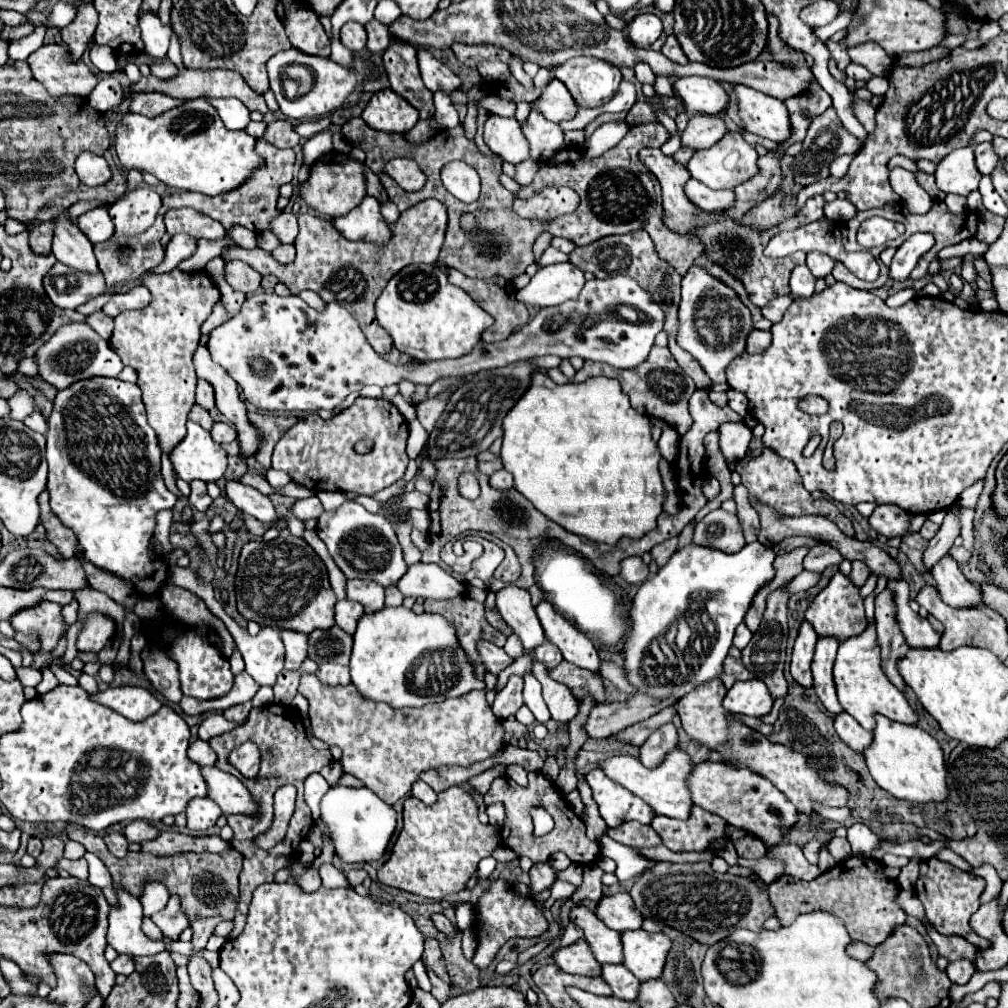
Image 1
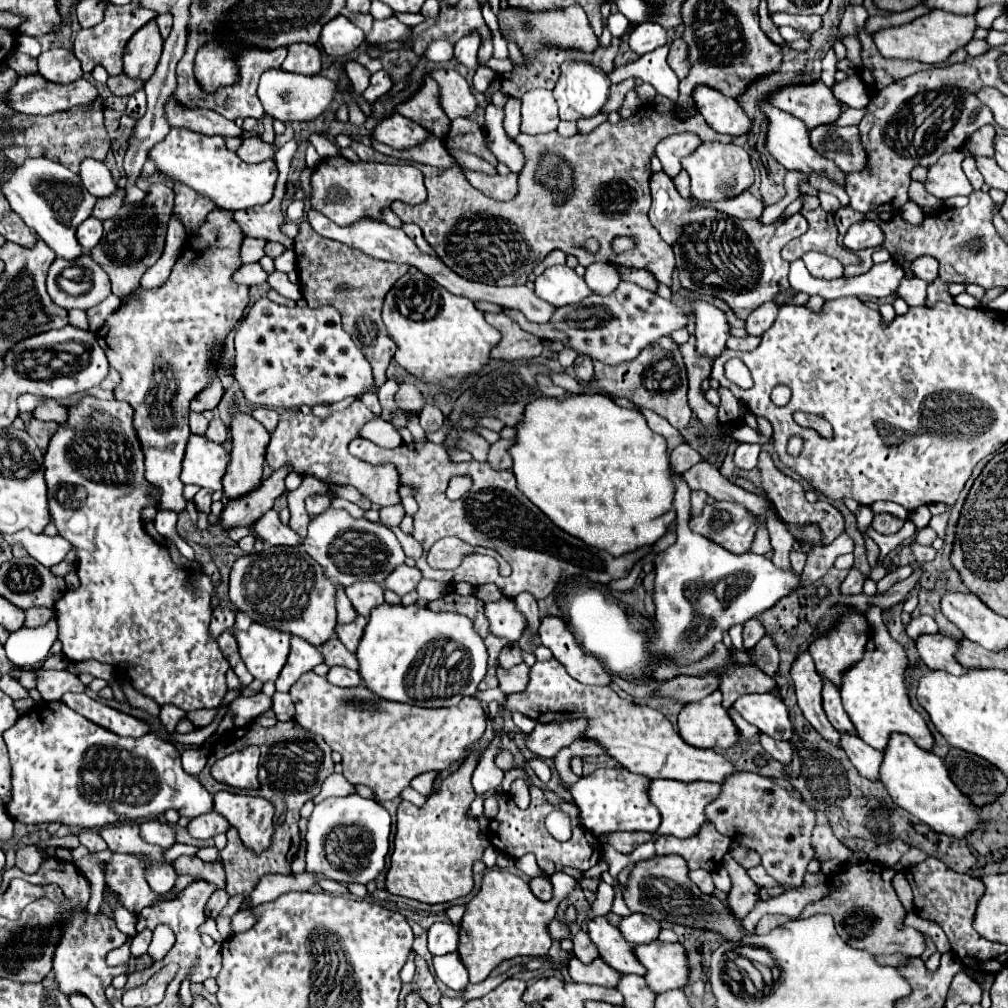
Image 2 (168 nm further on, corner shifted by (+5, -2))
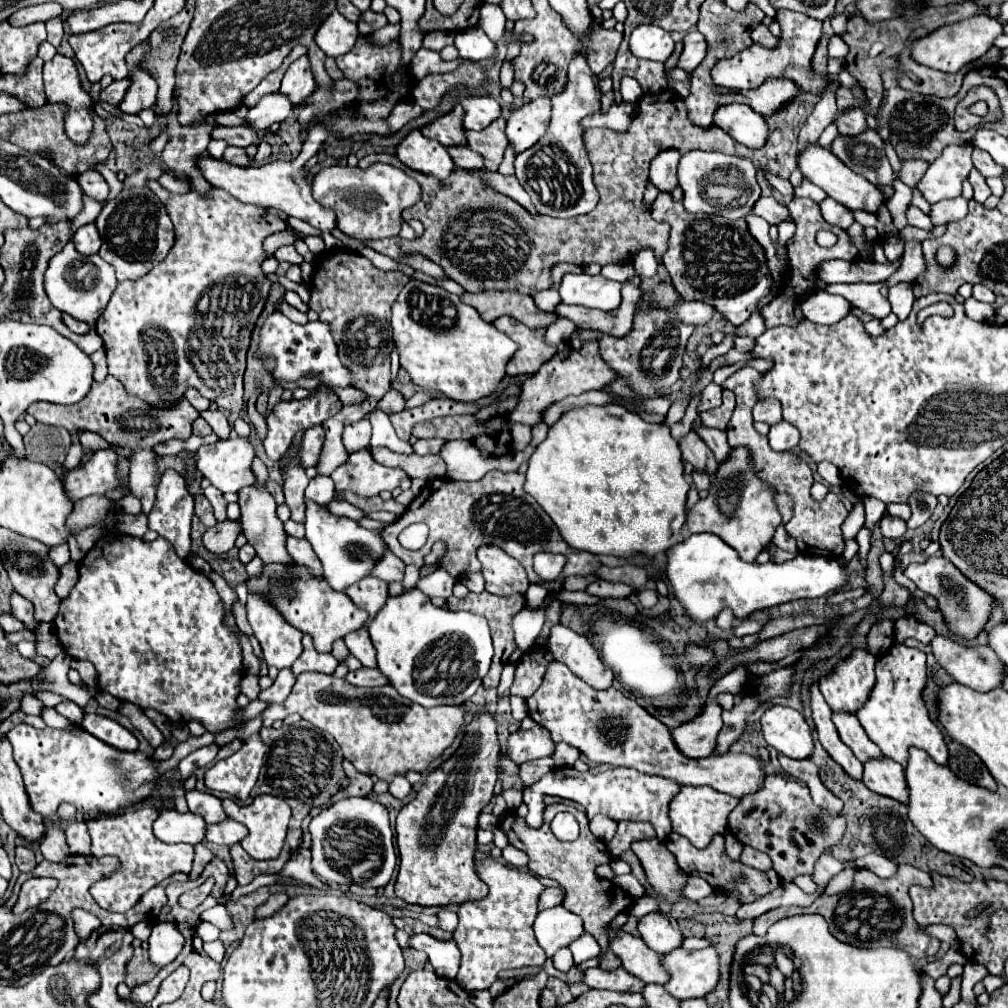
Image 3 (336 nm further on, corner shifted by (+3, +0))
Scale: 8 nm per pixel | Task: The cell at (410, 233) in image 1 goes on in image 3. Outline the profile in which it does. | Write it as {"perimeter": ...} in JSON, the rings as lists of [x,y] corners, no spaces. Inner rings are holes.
{"perimeter":[[[331,251],[325,253],[315,267],[315,277],[311,281],[311,299],[309,309],[313,309],[323,323],[331,327],[331,335],[337,343],[339,359],[351,371],[351,387],[357,387],[365,393],[365,401],[357,405],[343,407],[337,415],[323,423],[327,439],[321,453],[317,471],[331,475],[339,465],[347,461],[347,451],[341,443],[343,427],[363,419],[373,411],[377,401],[391,389],[391,361],[389,353],[393,351],[393,331],[391,331],[391,307],[399,291],[409,283],[409,277],[403,273],[385,273],[375,269],[369,259],[359,253],[349,251]]]}

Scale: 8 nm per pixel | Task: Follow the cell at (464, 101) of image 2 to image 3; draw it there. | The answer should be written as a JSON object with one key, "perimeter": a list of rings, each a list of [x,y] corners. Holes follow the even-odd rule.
{"perimeter":[[[467,97],[461,101],[465,109],[465,129],[481,131],[501,117],[501,103],[493,97]]]}

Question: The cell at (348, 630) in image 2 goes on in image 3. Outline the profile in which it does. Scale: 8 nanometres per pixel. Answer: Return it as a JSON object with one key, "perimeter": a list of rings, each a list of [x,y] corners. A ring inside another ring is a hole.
{"perimeter":[[[365,627],[359,629],[359,631],[353,631],[351,635],[347,635],[345,643],[347,643],[351,655],[357,657],[363,663],[363,667],[371,667],[371,669],[377,667],[375,647],[371,645],[371,639],[369,639],[369,633],[367,633]]]}

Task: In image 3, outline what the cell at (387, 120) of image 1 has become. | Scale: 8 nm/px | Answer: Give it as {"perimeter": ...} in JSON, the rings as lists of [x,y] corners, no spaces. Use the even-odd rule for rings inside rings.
{"perimeter":[[[411,131],[397,147],[397,159],[413,171],[435,177],[437,181],[445,181],[455,169],[453,159],[447,149],[439,147],[439,143],[423,137],[419,131]]]}

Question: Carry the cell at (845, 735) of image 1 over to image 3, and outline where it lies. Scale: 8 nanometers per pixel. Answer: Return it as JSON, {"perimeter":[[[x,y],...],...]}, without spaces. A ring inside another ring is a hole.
{"perimeter":[[[883,757],[879,763],[867,763],[863,773],[863,783],[877,795],[891,797],[899,803],[907,805],[907,781],[905,781],[905,769]]]}

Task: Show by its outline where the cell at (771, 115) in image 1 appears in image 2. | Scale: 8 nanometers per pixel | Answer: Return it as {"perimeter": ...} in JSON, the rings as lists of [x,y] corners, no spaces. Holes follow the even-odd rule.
{"perimeter":[[[761,101],[759,103],[759,109],[761,113],[765,115],[767,119],[767,135],[765,135],[765,149],[785,167],[785,169],[799,169],[803,173],[813,173],[813,171],[825,171],[829,173],[831,177],[837,177],[837,181],[843,181],[845,183],[845,173],[841,173],[833,161],[825,161],[809,143],[809,133],[807,133],[807,127],[803,121],[797,121],[797,117],[769,105],[769,101]]]}

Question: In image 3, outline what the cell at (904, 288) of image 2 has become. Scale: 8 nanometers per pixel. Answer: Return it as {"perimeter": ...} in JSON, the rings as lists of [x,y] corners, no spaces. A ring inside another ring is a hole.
{"perimeter":[[[897,283],[889,289],[889,301],[893,307],[893,313],[897,315],[899,321],[903,321],[911,312],[911,305],[915,301],[913,291],[911,291],[911,283]]]}

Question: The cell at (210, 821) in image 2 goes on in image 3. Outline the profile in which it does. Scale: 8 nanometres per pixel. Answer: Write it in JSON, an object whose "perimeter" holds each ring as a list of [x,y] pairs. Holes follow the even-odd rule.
{"perimeter":[[[223,821],[223,823],[217,823],[217,825],[209,825],[207,827],[207,841],[211,843],[217,843],[217,845],[235,845],[235,843],[241,843],[243,837],[247,835],[247,827],[243,827],[241,823],[237,821]]]}

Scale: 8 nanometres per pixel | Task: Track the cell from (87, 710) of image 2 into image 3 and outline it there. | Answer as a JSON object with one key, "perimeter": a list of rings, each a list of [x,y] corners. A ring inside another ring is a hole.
{"perimeter":[[[85,715],[81,727],[87,733],[91,733],[93,737],[97,737],[99,741],[103,741],[119,751],[137,751],[137,745],[139,745],[137,739],[113,719],[107,719],[101,715]]]}

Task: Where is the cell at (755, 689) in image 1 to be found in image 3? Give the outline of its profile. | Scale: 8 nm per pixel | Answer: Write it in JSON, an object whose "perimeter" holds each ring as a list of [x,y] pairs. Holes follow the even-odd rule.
{"perimeter":[[[773,705],[765,711],[761,725],[765,741],[781,755],[791,759],[809,759],[813,755],[813,735],[799,711]]]}

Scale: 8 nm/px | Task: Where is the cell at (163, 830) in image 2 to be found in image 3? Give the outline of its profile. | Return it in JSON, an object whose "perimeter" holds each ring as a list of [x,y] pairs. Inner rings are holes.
{"perimeter":[[[161,811],[159,819],[153,825],[153,833],[163,843],[189,843],[197,845],[205,839],[207,823],[201,815],[191,811]]]}

